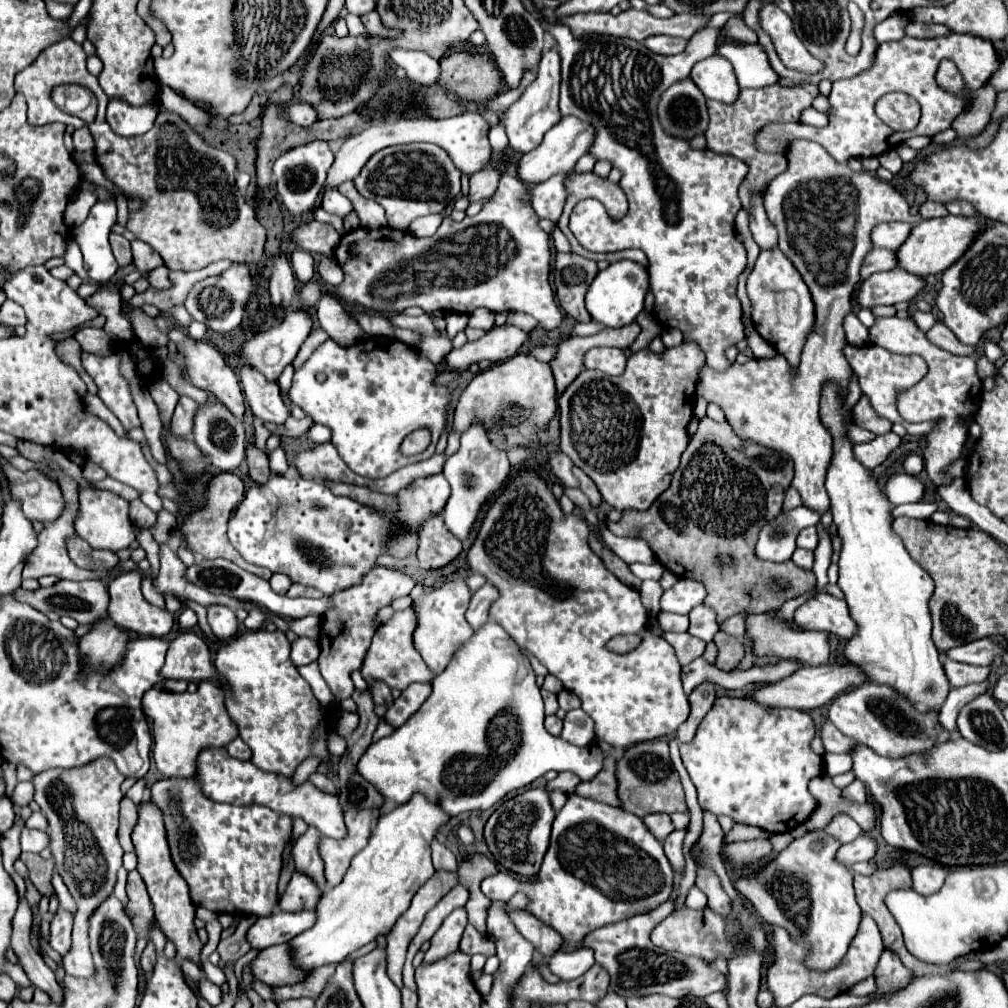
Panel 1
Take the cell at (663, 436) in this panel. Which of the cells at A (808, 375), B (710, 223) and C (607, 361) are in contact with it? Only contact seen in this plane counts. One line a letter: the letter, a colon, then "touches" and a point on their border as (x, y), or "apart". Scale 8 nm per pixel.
A: touches (698, 380)
B: touches (700, 347)
C: touches (607, 373)

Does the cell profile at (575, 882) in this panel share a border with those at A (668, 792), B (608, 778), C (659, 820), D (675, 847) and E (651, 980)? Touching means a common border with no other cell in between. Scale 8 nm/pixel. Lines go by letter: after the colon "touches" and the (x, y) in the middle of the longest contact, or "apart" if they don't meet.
A: touches (631, 812)
B: touches (596, 800)
C: touches (650, 832)
D: touches (667, 858)
E: touches (634, 916)

